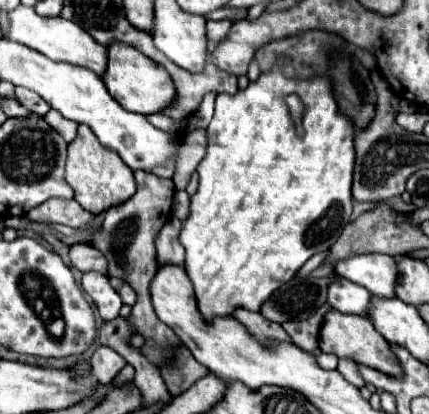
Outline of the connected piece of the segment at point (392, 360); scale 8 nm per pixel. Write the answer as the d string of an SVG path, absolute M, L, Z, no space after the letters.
M330 310L328 318L324 318L324 326L320 328L320 350L336 354L338 358L350 358L358 364L370 366L370 368L374 368L386 376L398 378L398 380L402 376L402 364L398 362L390 342L382 338L382 334L374 328L372 320L366 316L340 314L336 310Z

